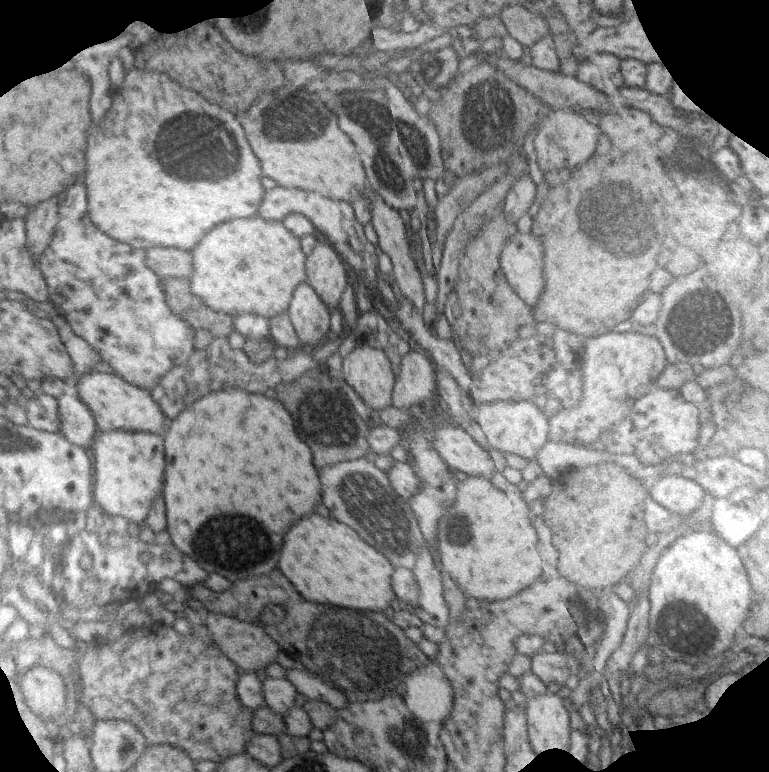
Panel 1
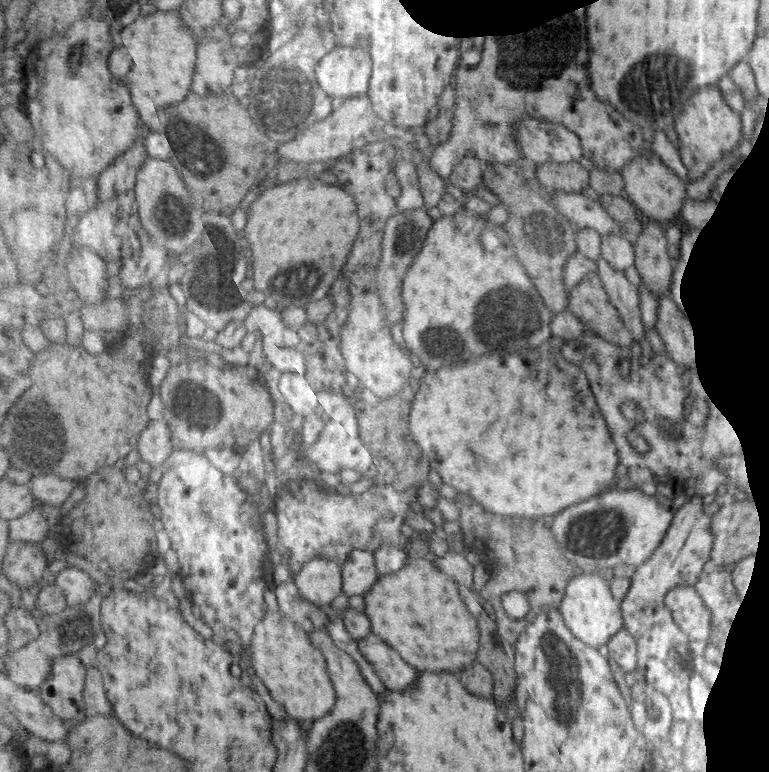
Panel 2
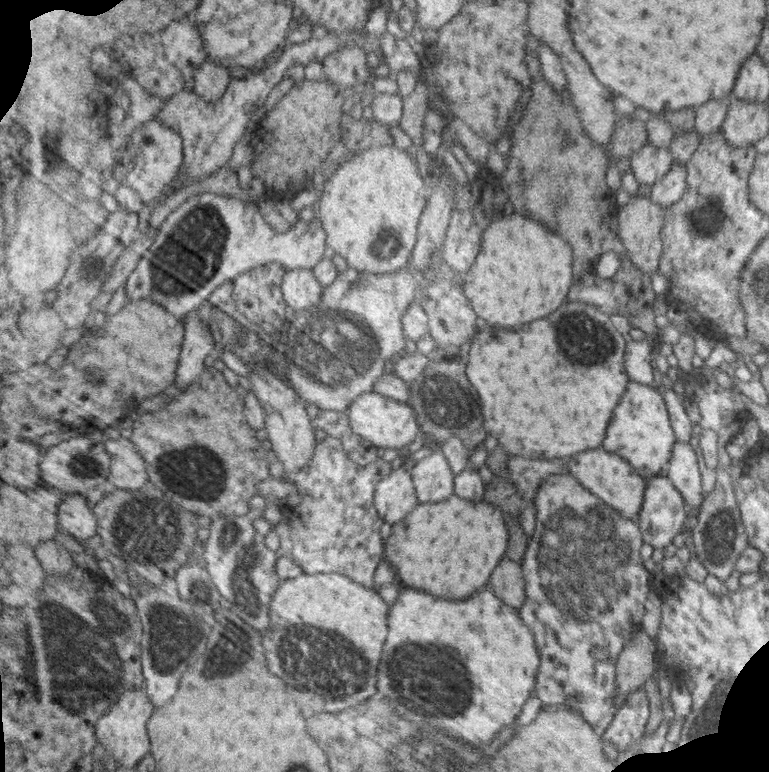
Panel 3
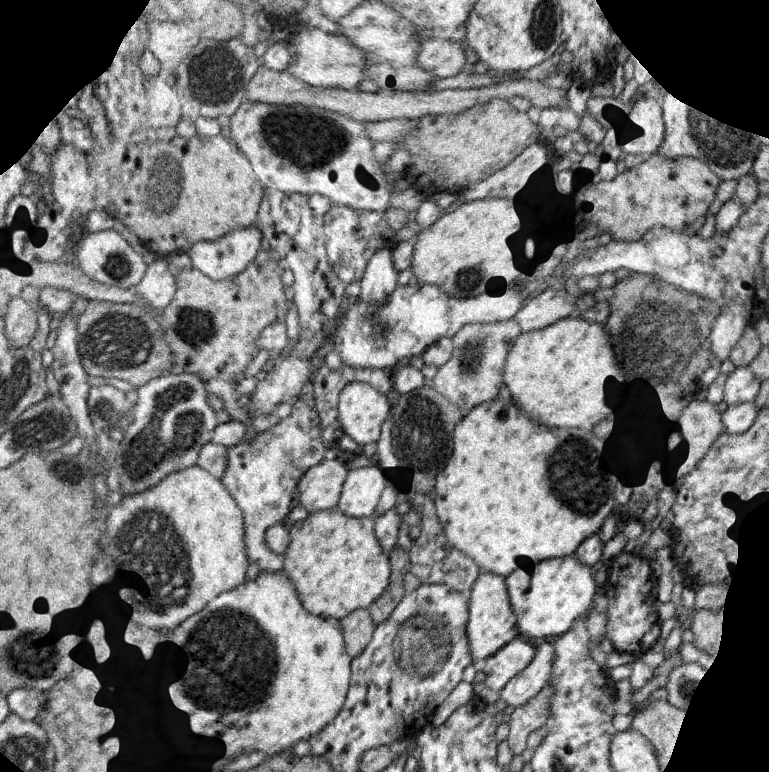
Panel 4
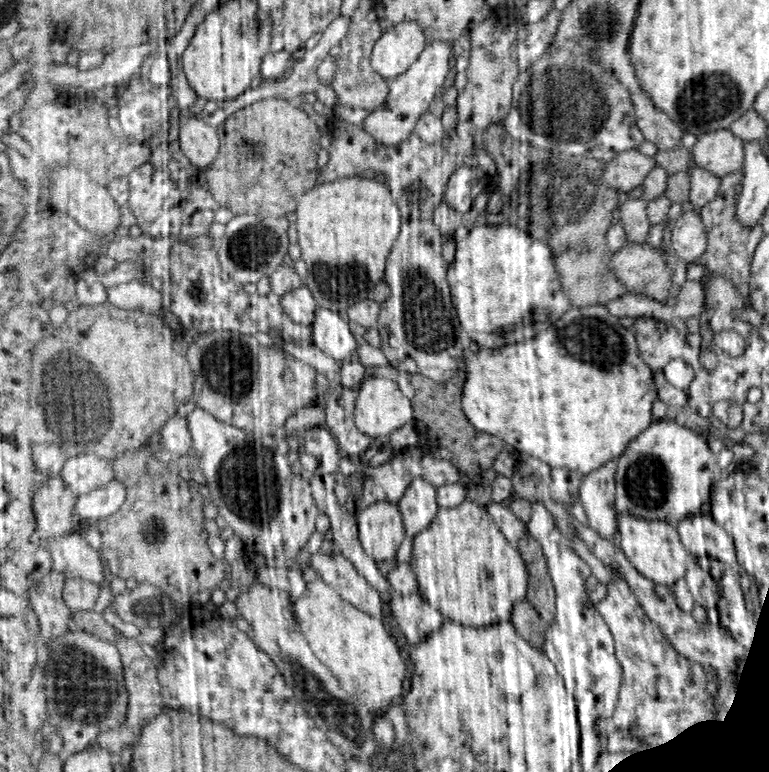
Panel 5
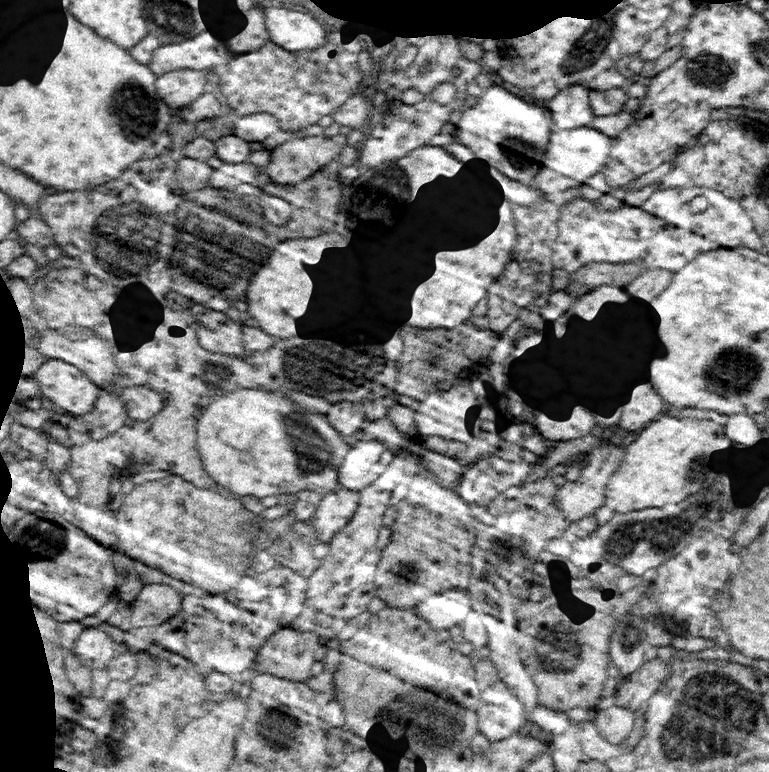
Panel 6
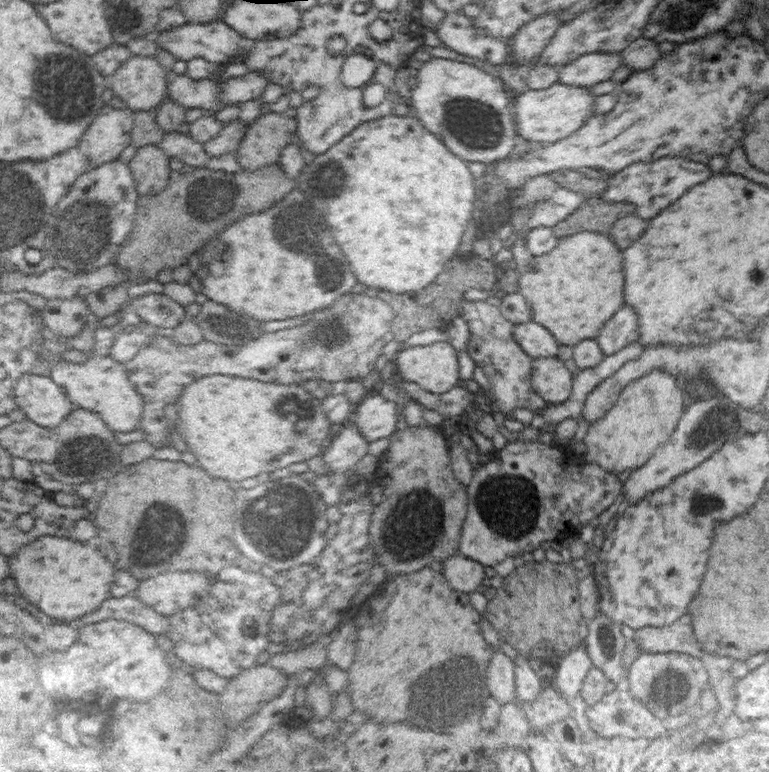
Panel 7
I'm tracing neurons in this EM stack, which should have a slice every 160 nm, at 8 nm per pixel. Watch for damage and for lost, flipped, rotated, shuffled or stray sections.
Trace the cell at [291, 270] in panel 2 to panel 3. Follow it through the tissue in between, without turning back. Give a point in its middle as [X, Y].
[372, 208]

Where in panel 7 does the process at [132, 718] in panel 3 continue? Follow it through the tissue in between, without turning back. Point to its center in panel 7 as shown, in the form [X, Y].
[768, 690]

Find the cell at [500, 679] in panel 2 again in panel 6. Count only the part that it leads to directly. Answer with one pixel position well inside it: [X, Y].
[580, 280]

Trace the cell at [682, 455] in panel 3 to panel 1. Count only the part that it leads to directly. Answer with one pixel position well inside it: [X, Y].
[41, 415]

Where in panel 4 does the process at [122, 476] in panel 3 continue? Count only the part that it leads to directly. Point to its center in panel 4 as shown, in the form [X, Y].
[158, 288]

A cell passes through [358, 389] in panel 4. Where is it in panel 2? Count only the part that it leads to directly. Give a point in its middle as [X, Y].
[343, 444]

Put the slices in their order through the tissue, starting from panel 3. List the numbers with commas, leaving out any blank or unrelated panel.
3, 4, 1, 6, 5, 7, 2

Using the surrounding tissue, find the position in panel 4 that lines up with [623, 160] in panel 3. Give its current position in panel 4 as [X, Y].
[731, 360]

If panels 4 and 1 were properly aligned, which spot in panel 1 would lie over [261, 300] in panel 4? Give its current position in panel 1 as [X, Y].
[485, 297]

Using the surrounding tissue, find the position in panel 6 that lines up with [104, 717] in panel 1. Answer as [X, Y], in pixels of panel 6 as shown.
[308, 26]

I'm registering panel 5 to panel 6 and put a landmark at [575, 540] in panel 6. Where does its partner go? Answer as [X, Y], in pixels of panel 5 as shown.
[259, 548]

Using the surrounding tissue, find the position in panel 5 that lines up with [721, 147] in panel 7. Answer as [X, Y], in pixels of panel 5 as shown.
[619, 729]

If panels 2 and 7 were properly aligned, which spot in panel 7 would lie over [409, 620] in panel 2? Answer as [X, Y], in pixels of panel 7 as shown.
[583, 294]

